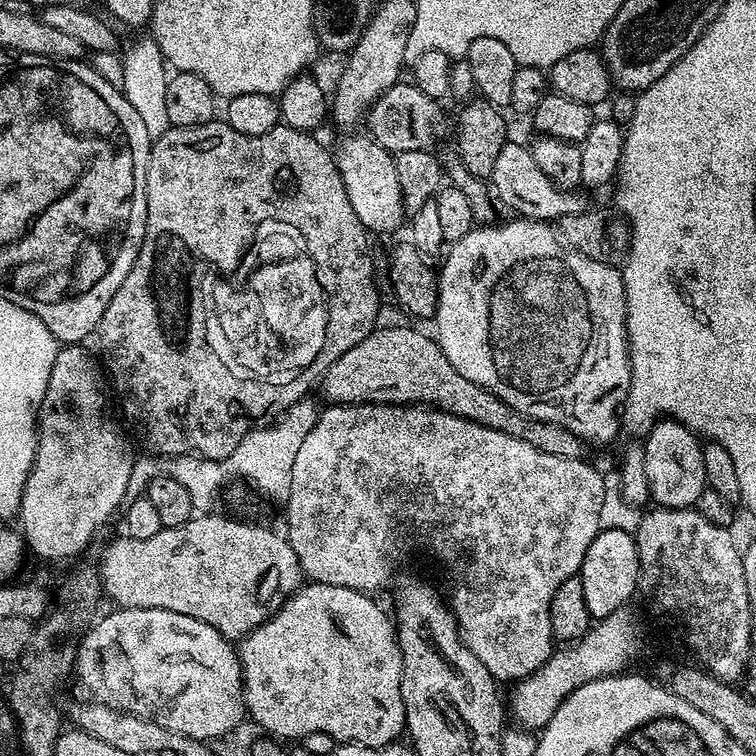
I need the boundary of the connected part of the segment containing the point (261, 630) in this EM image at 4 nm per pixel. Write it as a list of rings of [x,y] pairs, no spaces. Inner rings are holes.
[[[308,582],[289,596],[286,603],[276,611],[272,619],[262,626],[258,626],[249,636],[239,641],[240,670],[244,678],[244,707],[250,720],[252,716],[254,723],[261,724],[264,727],[261,729],[265,733],[271,734],[284,742],[299,741],[308,732],[325,732],[330,734],[330,738],[334,738],[337,742],[365,744],[371,748],[381,748],[387,744],[397,743],[406,732],[404,703],[402,702],[402,690],[400,689],[404,663],[400,653],[400,640],[396,637],[393,617],[389,613],[387,616],[372,599],[371,595],[355,592],[352,588]]]

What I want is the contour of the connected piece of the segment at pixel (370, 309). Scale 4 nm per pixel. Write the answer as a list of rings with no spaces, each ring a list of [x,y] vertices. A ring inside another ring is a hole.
[[[213,118],[209,124],[202,126],[194,126],[193,128],[173,128],[170,127],[168,132],[162,134],[157,140],[152,141],[152,153],[148,159],[148,173],[146,174],[146,198],[148,199],[148,217],[146,218],[146,234],[142,246],[138,250],[138,258],[134,262],[134,266],[130,270],[130,274],[126,274],[126,278],[122,282],[122,286],[118,286],[118,290],[114,294],[114,298],[110,298],[110,306],[106,306],[106,314],[102,314],[100,325],[96,328],[95,339],[100,339],[100,352],[103,367],[106,369],[107,379],[116,387],[116,392],[120,395],[120,404],[124,407],[124,416],[132,423],[131,431],[136,431],[135,439],[145,444],[149,448],[149,453],[157,452],[157,457],[165,456],[187,456],[195,454],[206,460],[218,460],[223,462],[234,449],[238,446],[238,442],[242,442],[246,431],[245,416],[238,416],[242,412],[236,412],[232,408],[232,400],[236,400],[238,394],[238,382],[226,372],[230,368],[218,366],[220,362],[216,360],[216,356],[204,346],[202,342],[202,330],[198,330],[198,282],[202,276],[202,258],[206,258],[212,250],[214,244],[222,242],[224,238],[230,236],[228,228],[234,224],[242,224],[248,226],[248,222],[254,222],[258,218],[262,220],[274,220],[274,222],[264,222],[268,226],[274,226],[276,230],[288,234],[288,236],[300,236],[304,240],[304,244],[308,246],[308,250],[314,256],[314,262],[318,262],[320,268],[320,280],[324,284],[328,284],[328,292],[330,292],[330,324],[328,324],[328,336],[326,336],[326,344],[322,348],[320,360],[318,362],[326,362],[326,367],[342,354],[346,354],[351,347],[358,342],[362,342],[362,338],[366,338],[371,334],[372,329],[377,327],[378,320],[376,315],[380,312],[380,296],[376,293],[376,280],[372,277],[372,256],[368,253],[368,239],[370,233],[367,228],[362,226],[362,222],[358,222],[358,214],[354,214],[354,206],[350,206],[350,198],[346,198],[346,186],[342,182],[342,174],[338,170],[333,153],[328,152],[315,140],[315,135],[307,132],[300,132],[296,128],[289,128],[287,124],[280,122],[276,128],[270,130],[266,134],[260,134],[258,137],[250,137],[246,134],[238,133],[237,130],[231,128],[227,122],[220,118]],[[186,318],[190,318],[190,328],[188,328],[188,342],[186,342]]]

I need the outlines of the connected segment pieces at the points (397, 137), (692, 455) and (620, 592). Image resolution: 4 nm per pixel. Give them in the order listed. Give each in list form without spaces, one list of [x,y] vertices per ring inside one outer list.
[[[398,82],[390,86],[373,103],[366,113],[367,131],[376,143],[381,144],[390,153],[404,151],[422,151],[431,149],[436,135],[440,132],[440,123],[444,116],[440,113],[441,105],[431,100],[422,90],[418,90],[411,82]]]
[[[671,418],[661,419],[643,441],[646,477],[651,499],[662,508],[692,508],[706,491],[701,437]]]
[[[618,529],[601,530],[586,550],[578,575],[583,584],[587,610],[593,619],[604,619],[620,607],[625,607],[629,603],[628,598],[639,587],[640,559],[635,537]]]

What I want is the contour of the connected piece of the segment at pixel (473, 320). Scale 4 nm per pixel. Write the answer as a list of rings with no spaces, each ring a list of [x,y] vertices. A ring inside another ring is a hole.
[[[512,218],[509,224],[497,223],[495,226],[476,226],[470,234],[451,245],[444,265],[438,268],[440,297],[436,307],[434,339],[440,344],[442,353],[450,360],[455,370],[463,378],[470,378],[478,386],[493,392],[506,406],[514,406],[530,420],[541,420],[570,430],[581,440],[592,444],[608,444],[622,428],[618,413],[628,399],[632,361],[628,358],[628,326],[624,323],[624,278],[619,267],[603,264],[573,252],[560,243],[557,233],[547,223],[539,220]]]

